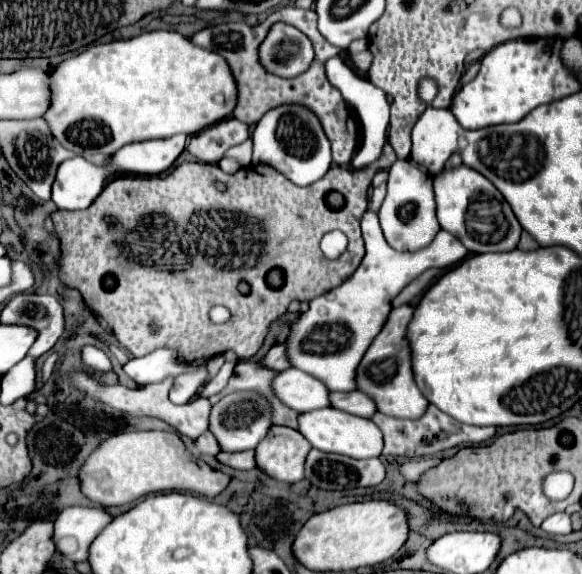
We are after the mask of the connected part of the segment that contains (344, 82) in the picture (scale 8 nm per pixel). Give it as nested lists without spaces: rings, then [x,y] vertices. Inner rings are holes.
[[[340,55],[332,57],[328,63],[326,63],[326,75],[330,79],[330,83],[342,93],[344,101],[356,111],[356,117],[358,117],[358,123],[360,123],[360,131],[362,131],[362,139],[360,139],[360,147],[358,151],[354,153],[352,157],[352,167],[354,169],[362,169],[370,163],[374,163],[380,155],[382,155],[382,147],[386,143],[386,129],[388,129],[388,113],[390,113],[390,103],[384,95],[384,91],[380,91],[376,85],[372,85],[368,79],[364,77],[358,77],[346,63]]]

